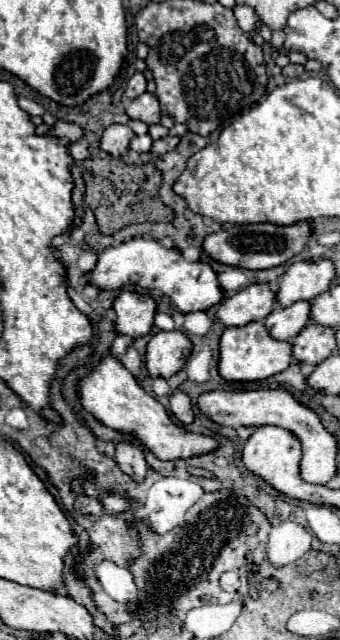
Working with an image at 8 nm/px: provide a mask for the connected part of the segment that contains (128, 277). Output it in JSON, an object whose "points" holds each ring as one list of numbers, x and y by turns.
{"points":[[135,237,131,241,125,241,117,247,107,247,99,253,97,265,89,273,89,283,103,291,121,289,123,285,137,285,147,291,161,291,169,297,169,301,175,305,181,313,191,311,205,311,223,299,223,291,219,287,215,271,201,261,189,263,185,261,177,249,167,249,159,245,155,239,149,237]]}

